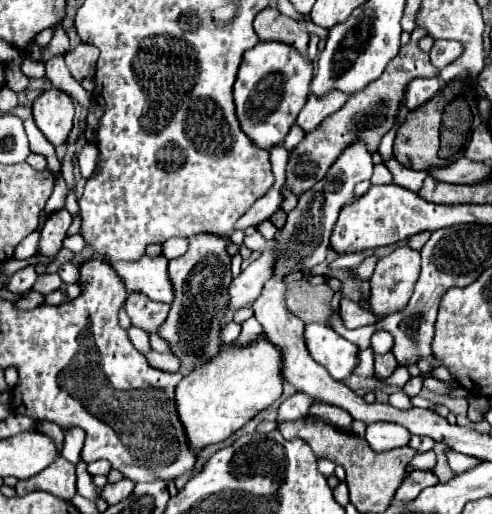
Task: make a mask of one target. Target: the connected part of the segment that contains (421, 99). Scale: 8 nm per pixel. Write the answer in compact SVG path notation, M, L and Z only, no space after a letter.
M413 79L407 87L405 95L405 105L409 111L425 105L441 87L439 79Z

